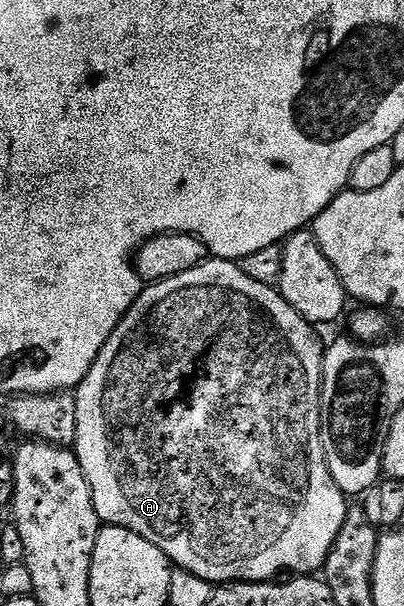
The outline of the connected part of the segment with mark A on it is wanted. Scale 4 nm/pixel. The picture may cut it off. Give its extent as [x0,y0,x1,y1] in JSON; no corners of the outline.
[73,259,349,583]

